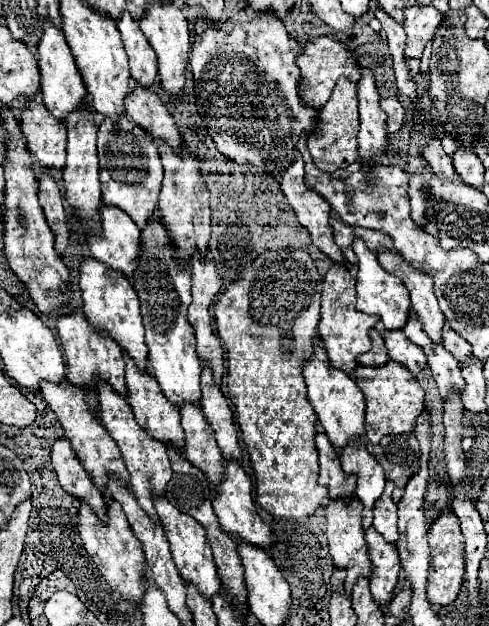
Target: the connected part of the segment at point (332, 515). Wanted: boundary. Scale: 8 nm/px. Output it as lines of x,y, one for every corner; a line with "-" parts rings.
354,498
352,502
330,502
324,506
326,510
326,536
328,536
328,546
330,546
330,556
336,564
336,568
346,568
346,594
352,592
352,586
356,584
358,576
370,576
372,564
368,558
368,544
364,540
364,530
362,530
362,506
360,500

